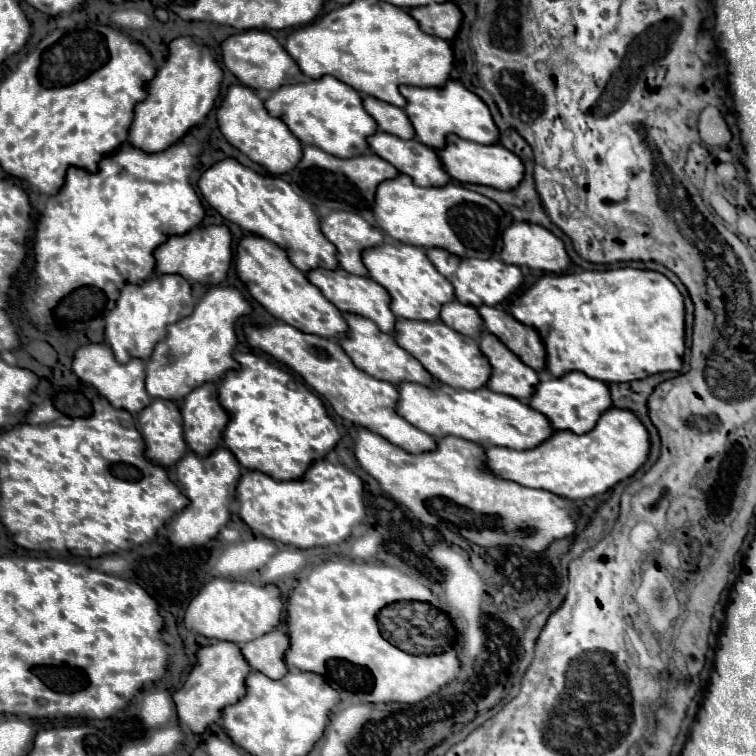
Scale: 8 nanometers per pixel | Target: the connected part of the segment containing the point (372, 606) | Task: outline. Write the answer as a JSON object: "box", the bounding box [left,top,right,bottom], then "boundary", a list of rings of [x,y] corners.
{"box":[285,560,459,704],"boundary":[[[329,560],[319,566],[315,566],[303,580],[299,580],[297,588],[289,594],[287,602],[287,624],[289,624],[289,636],[291,636],[291,648],[285,654],[285,664],[289,668],[299,668],[303,672],[315,672],[321,674],[335,690],[347,690],[353,692],[359,702],[405,702],[405,704],[417,704],[431,694],[439,692],[447,682],[451,682],[459,670],[459,652],[443,652],[443,654],[431,654],[431,656],[413,656],[407,654],[393,644],[389,644],[377,626],[377,612],[393,602],[401,600],[421,600],[429,602],[441,610],[447,610],[447,604],[439,602],[433,592],[417,582],[415,578],[399,572],[393,566],[383,564],[357,564],[351,560]]]}

